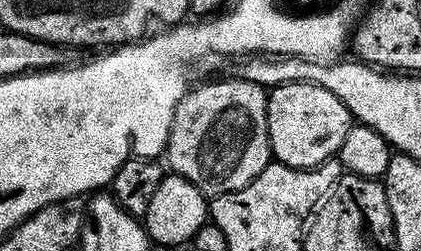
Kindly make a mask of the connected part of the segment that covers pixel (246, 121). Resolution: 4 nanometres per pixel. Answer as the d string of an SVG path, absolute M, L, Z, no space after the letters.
M228 78L228 82L199 86L176 101L165 151L166 161L169 166L171 161L175 169L172 171L189 180L205 196L245 188L273 158L267 135L268 93L252 82Z

